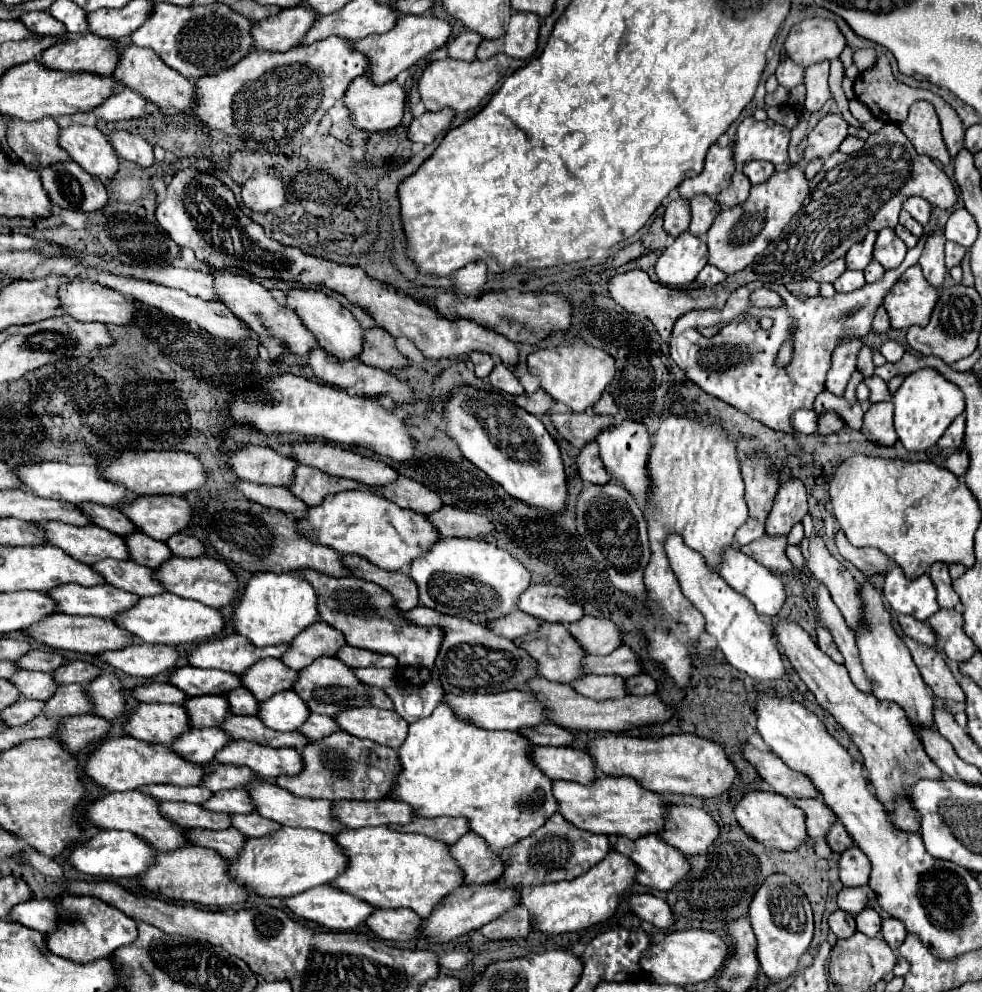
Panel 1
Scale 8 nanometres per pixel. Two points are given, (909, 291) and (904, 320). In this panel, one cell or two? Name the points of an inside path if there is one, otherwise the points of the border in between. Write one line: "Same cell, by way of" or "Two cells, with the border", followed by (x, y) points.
Same cell, by way of (902, 319)

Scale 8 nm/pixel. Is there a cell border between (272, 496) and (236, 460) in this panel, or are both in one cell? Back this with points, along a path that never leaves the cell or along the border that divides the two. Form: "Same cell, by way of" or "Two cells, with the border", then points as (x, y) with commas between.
Two cells, with the border (239, 479), (244, 479), (245, 481), (252, 481), (253, 483), (258, 483), (261, 485), (288, 487)

